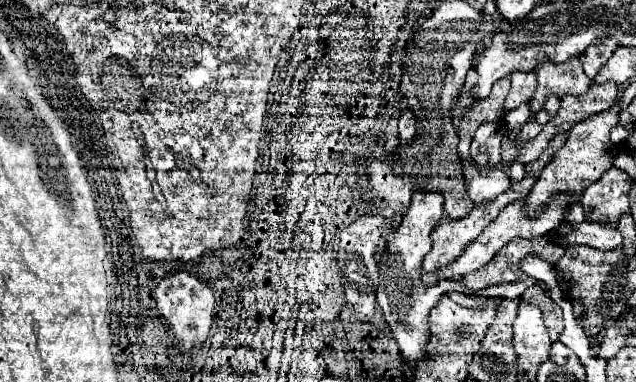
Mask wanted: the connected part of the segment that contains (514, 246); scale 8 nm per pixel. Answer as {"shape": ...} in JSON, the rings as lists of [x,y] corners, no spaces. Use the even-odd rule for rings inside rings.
{"shape":[[[546,237],[510,241],[492,257],[490,263],[486,263],[482,269],[474,273],[464,275],[460,283],[472,293],[500,283],[516,283],[524,275],[520,269],[520,261],[526,255],[538,255],[550,265],[556,265],[558,259],[564,255],[564,249],[560,245],[554,245]]]}

